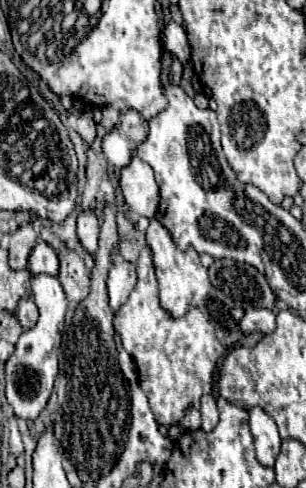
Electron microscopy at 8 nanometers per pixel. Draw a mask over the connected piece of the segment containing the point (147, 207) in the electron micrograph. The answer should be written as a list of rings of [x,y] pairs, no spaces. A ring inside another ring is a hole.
[[[136,153],[120,173],[120,189],[132,215],[142,215],[148,219],[156,217],[156,205],[160,199],[158,185],[154,181],[152,167],[140,161]]]

